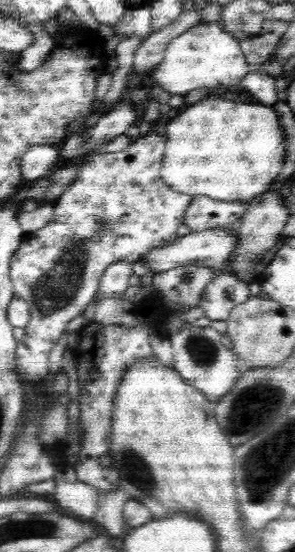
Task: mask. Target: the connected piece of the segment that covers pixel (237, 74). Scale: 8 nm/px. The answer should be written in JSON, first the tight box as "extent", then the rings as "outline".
{"extent":[147,23,251,95],"outline":[[[200,23],[175,37],[163,51],[163,60],[147,77],[156,81],[164,91],[174,95],[186,95],[194,89],[216,87],[216,85],[234,85],[251,72],[247,59],[242,54],[238,40],[226,33],[218,23]]]}

